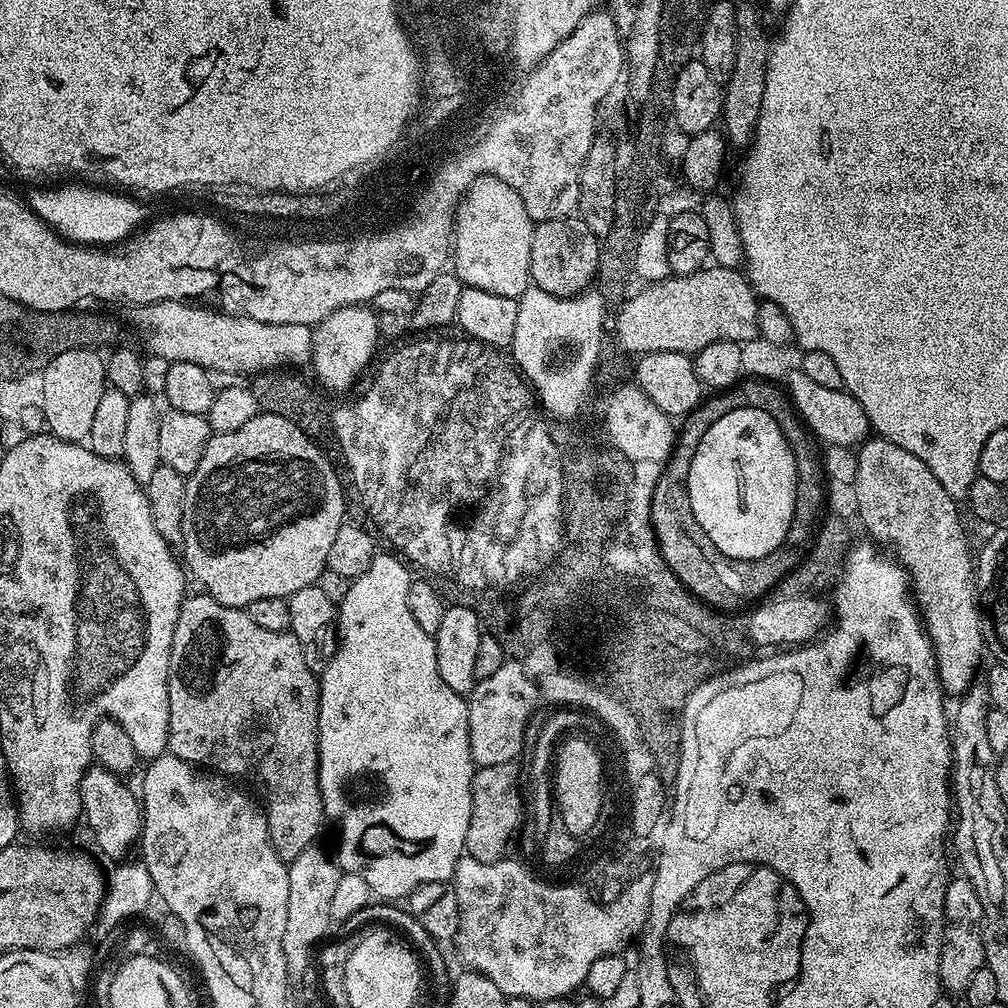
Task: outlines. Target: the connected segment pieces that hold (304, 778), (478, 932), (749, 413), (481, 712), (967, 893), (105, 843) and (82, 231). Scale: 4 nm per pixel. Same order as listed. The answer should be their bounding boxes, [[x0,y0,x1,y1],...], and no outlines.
[[168,595,326,862],[450,855,608,1002],[690,408,796,559],[467,661,564,767],[940,878,984,994],[80,763,144,862],[28,184,149,246]]

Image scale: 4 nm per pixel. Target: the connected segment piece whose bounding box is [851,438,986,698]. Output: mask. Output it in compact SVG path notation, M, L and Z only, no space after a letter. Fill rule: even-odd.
M869 438L859 445L856 461L858 470L851 491L856 492L856 508L860 511L860 520L877 545L889 544L897 552L895 555L908 574L914 603L922 613L924 629L932 640L940 684L949 697L959 698L968 691L981 671L980 655L985 655L986 652L986 628L985 625L980 625L982 612L978 607L974 552L973 549L972 552L968 549L968 538L960 525L960 516L956 513L958 502L946 494L942 482L930 474L930 466L926 466L922 458L914 458L910 450L902 450L902 446L894 446L894 442Z

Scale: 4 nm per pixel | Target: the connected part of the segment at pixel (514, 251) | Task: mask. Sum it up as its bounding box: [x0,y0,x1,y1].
[454,174,534,298]

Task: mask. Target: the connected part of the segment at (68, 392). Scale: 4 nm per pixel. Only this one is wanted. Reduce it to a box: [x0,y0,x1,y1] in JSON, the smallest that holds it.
[42,348,106,444]

